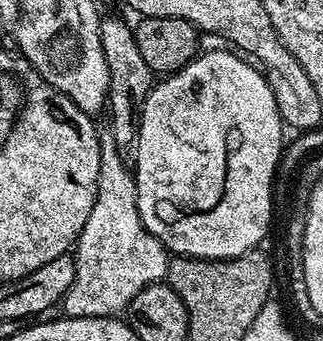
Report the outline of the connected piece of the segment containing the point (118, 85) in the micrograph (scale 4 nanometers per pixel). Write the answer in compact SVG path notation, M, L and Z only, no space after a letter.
M103 16L99 20L100 47L104 53L104 63L108 63L108 79L110 80L110 95L108 98L108 114L110 113L110 125L108 132L116 143L116 147L126 151L133 146L136 140L136 97L150 92L150 86L154 84L156 77L151 73L148 63L140 56L140 47L136 47L134 30L131 22L126 22L122 17Z

